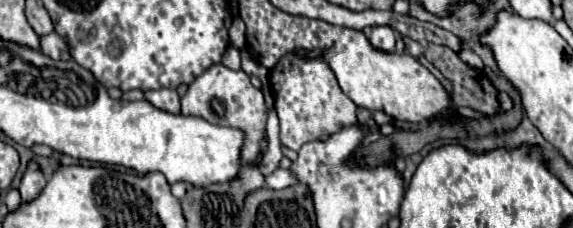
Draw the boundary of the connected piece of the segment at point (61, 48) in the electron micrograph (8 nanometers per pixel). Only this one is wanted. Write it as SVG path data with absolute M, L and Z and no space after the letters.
M52 31L52 35L40 35L40 51L52 59L62 59L62 61L68 61L70 59L70 51L68 51L68 45L66 41L56 35Z

